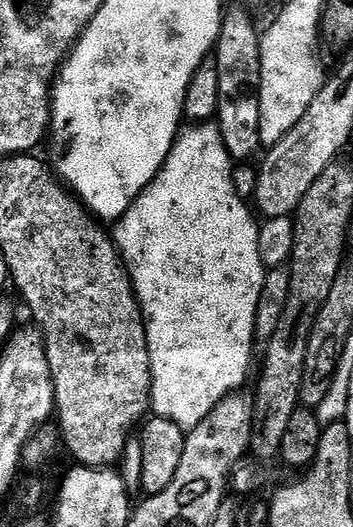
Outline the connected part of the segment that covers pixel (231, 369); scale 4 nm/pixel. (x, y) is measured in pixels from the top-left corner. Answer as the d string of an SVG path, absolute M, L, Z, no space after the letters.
M195 123L195 124L192 124L192 125L191 125L191 126L190 126L190 127L189 127L189 128L192 128L192 129L187 129L187 128L184 128L184 129L183 129L183 130L182 130L182 132L180 132L180 134L179 134L179 136L178 136L178 137L176 137L176 139L175 139L175 142L174 142L174 143L173 143L173 147L172 147L172 148L171 148L171 150L170 150L170 151L169 151L169 155L168 155L168 156L167 156L167 158L166 158L166 159L165 159L165 163L164 163L164 164L163 164L163 167L162 167L162 169L160 169L160 171L159 171L159 173L158 173L158 175L156 175L156 176L155 176L155 178L154 178L154 179L153 179L153 180L151 180L151 181L150 181L150 182L149 182L149 184L148 184L148 185L146 185L146 187L145 187L145 188L144 188L144 189L143 189L143 190L142 190L142 191L141 191L141 192L139 192L139 194L137 194L137 195L136 195L136 197L134 197L134 198L133 198L133 200L132 200L132 203L131 203L131 205L130 205L130 206L129 206L129 208L128 208L128 209L126 209L126 210L125 210L125 211L124 211L124 212L123 212L123 216L122 216L122 217L120 217L120 218L119 218L119 220L118 220L118 222L117 222L117 224L116 224L116 225L115 225L115 226L114 226L114 229L115 229L115 228L116 228L116 229L115 229L115 233L114 233L114 232L113 232L113 240L114 240L114 242L115 242L115 244L116 244L116 246L117 246L117 248L118 248L118 251L119 251L119 255L120 255L120 257L122 257L122 259L123 259L123 264L124 264L124 265L126 265L126 266L127 266L127 274L129 274L129 275L130 275L130 276L131 276L131 283L132 283L132 285L134 285L134 287L135 287L135 296L136 296L136 297L138 297L138 299L139 299L139 307L140 307L140 309L142 309L142 310L143 310L143 322L144 322L144 323L145 323L145 327L146 327L146 328L147 328L147 346L148 346L148 347L149 347L149 363L150 363L150 364L151 364L151 409L152 409L152 410L153 410L153 413L154 413L154 416L157 416L157 417L164 417L164 418L165 418L165 419L169 419L169 420L170 420L170 421L172 421L172 422L173 422L173 423L177 423L177 424L178 424L178 425L179 425L179 426L181 426L181 427L182 427L182 429L184 429L184 431L190 431L190 430L193 430L193 429L195 429L195 428L196 428L196 427L197 427L197 426L199 426L199 424L201 424L201 423L202 423L202 422L203 422L203 421L204 421L204 419L205 419L205 418L206 418L206 417L208 417L208 416L209 416L209 415L210 415L210 413L211 413L211 412L212 412L212 411L213 411L213 410L214 410L214 409L216 409L216 408L217 408L217 406L218 406L218 405L220 405L220 404L221 404L221 403L222 403L222 402L223 402L223 401L224 401L224 400L225 400L225 399L226 399L226 398L227 398L227 397L230 397L230 396L232 396L232 394L234 394L234 393L235 393L235 392L236 392L236 391L239 391L239 390L242 390L242 389L239 389L239 388L241 388L241 387L242 387L242 385L243 385L243 384L245 384L245 383L246 383L246 381L247 381L247 372L249 372L249 371L250 371L250 369L251 369L251 345L252 345L252 346L253 346L253 338L254 338L254 336L255 336L255 316L256 316L256 315L257 315L257 299L261 299L261 291L262 291L262 290L263 290L263 279L264 279L264 276L265 276L265 268L264 268L264 265L263 265L263 263L262 263L262 257L261 257L261 251L260 251L260 250L259 250L259 249L258 249L258 237L259 237L259 230L260 230L260 226L261 226L261 225L260 225L260 222L259 222L259 221L258 221L258 220L256 220L256 218L255 218L255 217L254 217L254 216L253 216L253 213L252 213L252 210L251 210L251 209L250 209L250 208L249 208L249 205L248 205L248 209L249 209L249 210L247 210L247 205L246 205L246 203L245 203L245 202L243 202L243 201L242 201L242 199L241 199L241 198L239 198L239 193L238 193L238 191L237 191L237 190L235 190L235 185L234 185L234 181L235 181L235 177L234 177L234 175L233 175L233 174L231 174L231 168L233 168L233 162L232 162L232 159L231 159L231 156L229 156L229 154L228 154L228 153L227 153L227 148L226 148L226 147L225 147L225 143L224 143L224 142L223 142L223 140L222 140L222 139L221 139L221 135L220 135L220 134L219 134L219 127L218 127L218 124L215 124L215 123Z

